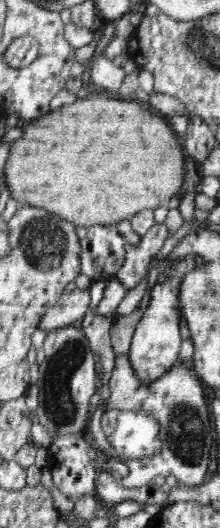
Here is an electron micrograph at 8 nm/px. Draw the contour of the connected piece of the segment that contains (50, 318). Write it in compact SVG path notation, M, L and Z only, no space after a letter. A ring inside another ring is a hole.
M90 287L85 289L75 288L70 292L64 292L56 305L47 309L44 313L38 328L46 335L53 329L63 328L72 325L77 319L82 319L89 310Z

